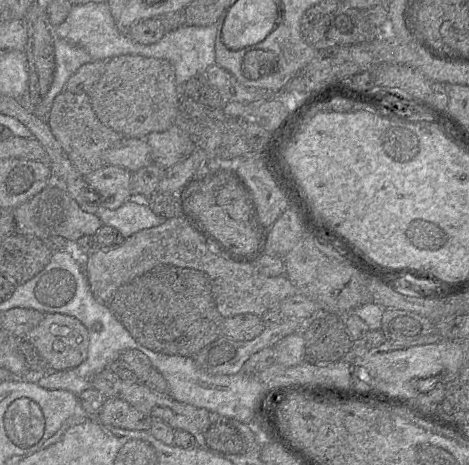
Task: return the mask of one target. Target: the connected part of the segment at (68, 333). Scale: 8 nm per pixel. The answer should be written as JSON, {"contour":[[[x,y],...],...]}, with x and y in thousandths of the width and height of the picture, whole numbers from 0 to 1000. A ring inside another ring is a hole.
{"contour":[[[96,673],[90,690],[70,705],[53,729],[43,729],[43,757],[64,789],[64,815],[81,817],[104,798],[151,794],[175,781],[188,759],[190,720],[183,703],[160,682]]]}

